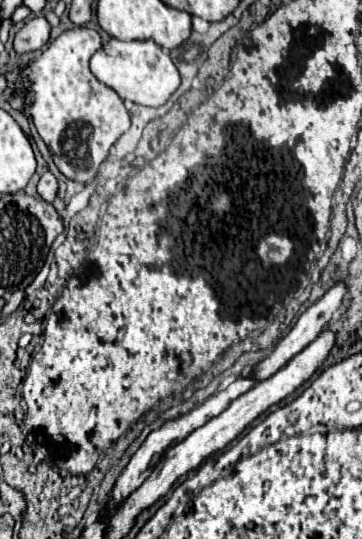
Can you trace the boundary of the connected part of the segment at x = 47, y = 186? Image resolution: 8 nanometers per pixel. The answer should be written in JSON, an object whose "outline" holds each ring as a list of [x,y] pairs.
{"outline":[[[47,171],[47,173],[41,177],[41,181],[39,181],[39,185],[37,185],[37,191],[39,191],[39,195],[41,195],[45,201],[49,201],[49,203],[55,201],[57,191],[59,191],[59,181],[55,179],[55,175],[53,175],[51,171]]]}

